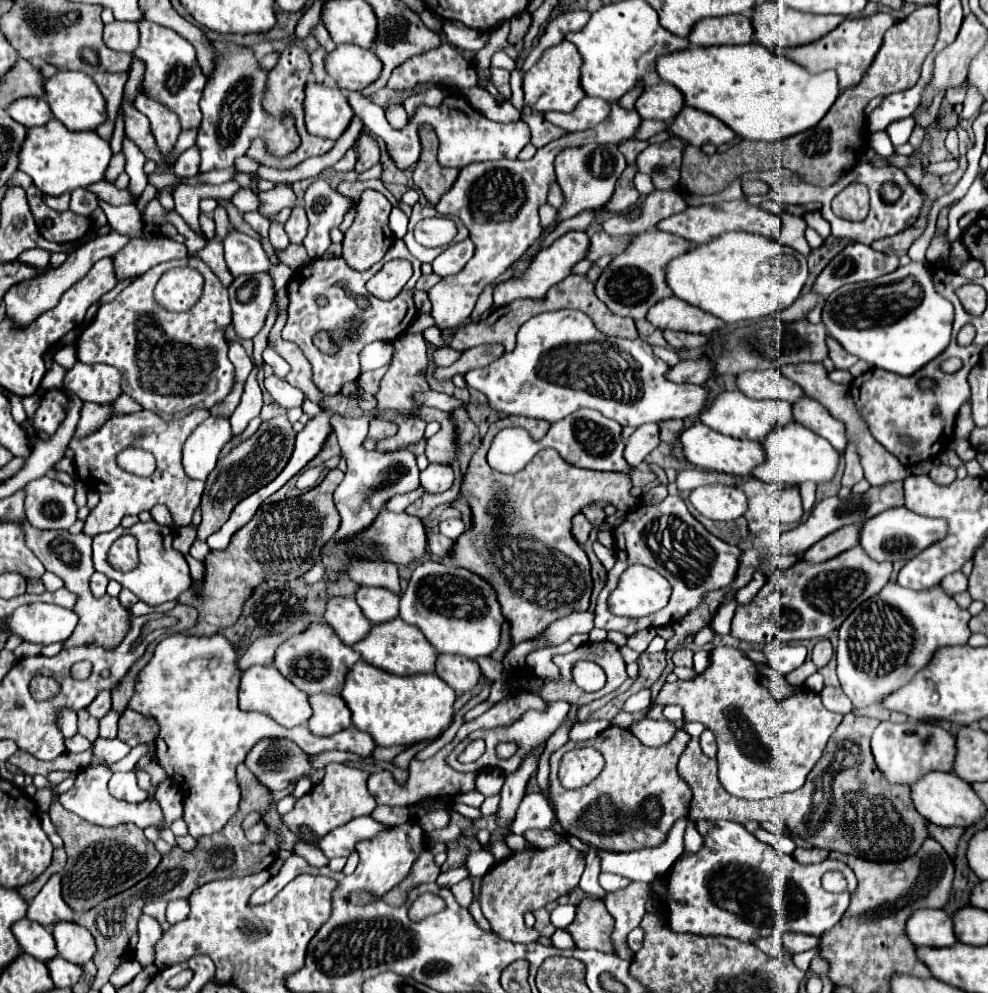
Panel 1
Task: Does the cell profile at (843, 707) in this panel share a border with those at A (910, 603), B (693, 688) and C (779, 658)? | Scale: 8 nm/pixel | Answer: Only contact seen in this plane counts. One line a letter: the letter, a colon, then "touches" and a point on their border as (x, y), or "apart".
A: touches (847, 696)
B: touches (826, 707)
C: apart

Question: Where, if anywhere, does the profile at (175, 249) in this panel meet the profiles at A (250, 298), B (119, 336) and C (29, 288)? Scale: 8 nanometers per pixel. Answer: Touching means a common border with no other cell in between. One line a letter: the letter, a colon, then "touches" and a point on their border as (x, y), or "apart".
A: apart
B: touches (160, 263)
C: touches (122, 247)

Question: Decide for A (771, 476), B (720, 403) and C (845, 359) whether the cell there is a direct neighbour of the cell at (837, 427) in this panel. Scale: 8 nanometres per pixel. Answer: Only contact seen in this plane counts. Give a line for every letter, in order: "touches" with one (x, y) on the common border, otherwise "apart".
A: touches (818, 435)
B: touches (792, 413)
C: apart

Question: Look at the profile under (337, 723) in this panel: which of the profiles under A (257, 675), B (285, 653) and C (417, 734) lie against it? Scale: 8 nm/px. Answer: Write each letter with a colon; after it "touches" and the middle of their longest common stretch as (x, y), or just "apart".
A: touches (311, 709)
B: touches (325, 693)
C: touches (349, 708)

